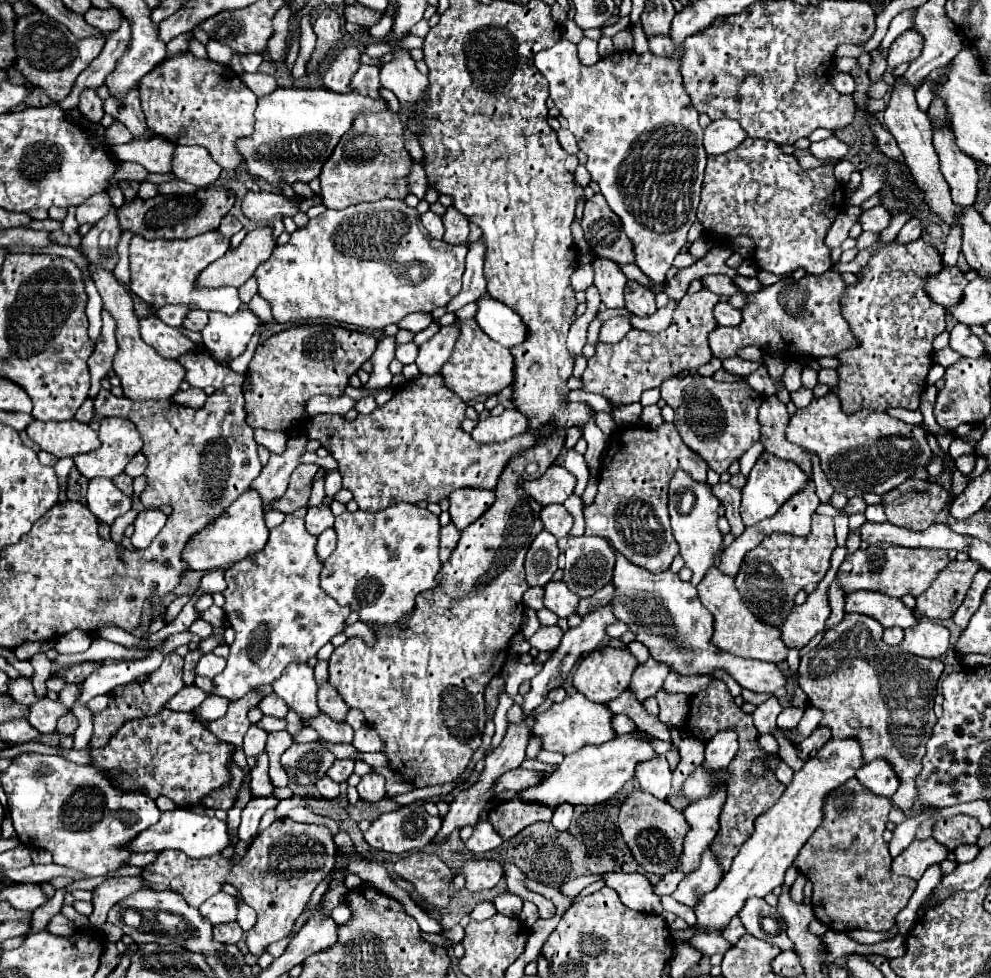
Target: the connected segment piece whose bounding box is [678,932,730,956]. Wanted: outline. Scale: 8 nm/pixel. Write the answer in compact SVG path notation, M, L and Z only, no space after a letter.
M718 932L716 934L696 934L690 940L678 940L678 944L688 944L688 946L696 948L698 952L702 952L704 956L712 956L716 952L724 954L730 948L730 944Z

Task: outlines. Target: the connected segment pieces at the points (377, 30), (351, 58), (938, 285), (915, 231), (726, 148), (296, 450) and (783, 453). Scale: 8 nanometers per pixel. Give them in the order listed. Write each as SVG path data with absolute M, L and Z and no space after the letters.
M389 3L384 16L380 22L372 26L369 30L370 35L375 38L384 38L391 30L393 20L392 16L394 14L394 8L392 4Z
M354 46L344 48L324 70L324 86L334 92L350 92L348 84L360 66L360 52Z
M946 266L940 274L928 278L924 288L936 304L942 304L946 308L962 300L962 290L966 288L966 284L968 280L958 266L950 266L950 268Z
M912 218L910 222L906 222L906 226L900 230L900 234L896 236L896 244L908 244L908 242L914 242L918 240L922 234L922 220L918 218Z
M714 120L704 130L704 148L706 154L726 154L734 150L742 140L746 138L746 132L738 122L734 120Z
M290 436L286 442L286 450L282 454L270 454L268 464L262 468L260 476L252 482L250 488L258 490L266 510L270 508L270 502L280 498L286 488L290 474L300 464L300 456L306 452L306 436Z
M770 396L764 400L764 404L758 410L758 420L762 424L762 442L766 450L778 458L786 458L802 466L804 472L812 472L810 456L792 442L786 442L786 422L790 420L790 414L786 406L776 398Z

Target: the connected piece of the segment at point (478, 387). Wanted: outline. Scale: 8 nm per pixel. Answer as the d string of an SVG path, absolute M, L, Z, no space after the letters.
M464 320L460 324L460 338L456 342L456 348L442 368L442 378L446 386L456 392L464 402L480 396L480 394L498 394L506 386L514 382L514 356L510 350L498 346L492 338L488 338L486 332L474 322L474 320Z

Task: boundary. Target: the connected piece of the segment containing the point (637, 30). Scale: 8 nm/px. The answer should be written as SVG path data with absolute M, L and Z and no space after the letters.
M640 22L632 26L632 34L634 34L634 52L636 52L636 54L648 52L650 48L648 48L648 42L646 42L644 32L642 32L642 28L640 28Z

